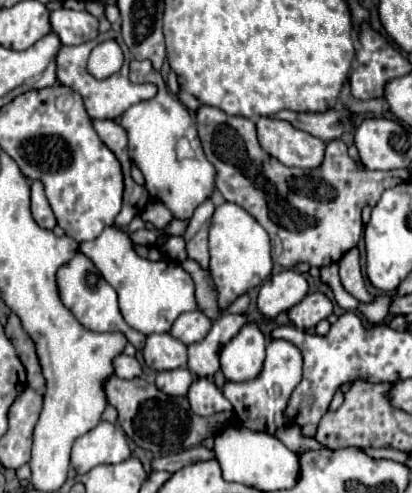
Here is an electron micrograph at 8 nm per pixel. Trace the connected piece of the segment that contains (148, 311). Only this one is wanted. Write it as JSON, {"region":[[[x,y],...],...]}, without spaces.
{"region":[[[116,225],[106,227],[94,241],[80,243],[80,253],[84,253],[96,265],[96,269],[100,269],[102,277],[116,289],[124,321],[144,335],[168,333],[180,313],[196,309],[194,281],[190,273],[186,273],[184,267],[172,259],[150,261],[140,257],[130,235],[116,229]]]}

